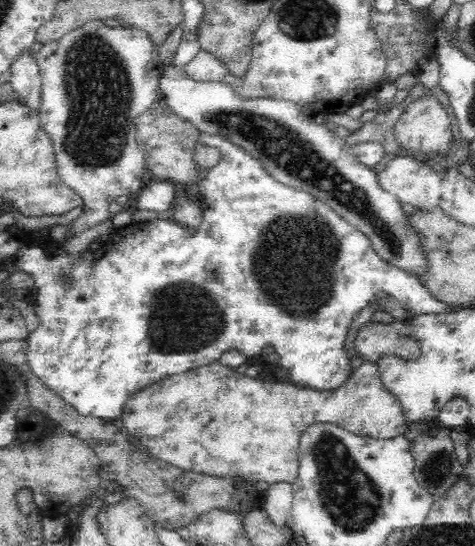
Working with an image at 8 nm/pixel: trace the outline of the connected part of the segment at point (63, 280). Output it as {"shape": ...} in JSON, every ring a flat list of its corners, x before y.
{"shape":[[199,134,199,142,204,146,218,149,221,158,210,171,203,173,196,188,200,196,203,218,195,235,183,232,178,224,163,216,146,222,132,221,126,226,114,230,110,233,109,239,104,242,105,251,100,259,94,259,90,249,79,254,78,257,66,256,66,253,49,257,45,255,45,250,36,244,24,244,17,251,16,265,18,265,19,271,24,271,34,278,34,296,31,303,38,317,38,326,32,333,29,333,26,339,28,342,27,364,34,375,46,384,50,391,54,392,54,395,74,407,80,415,117,422,123,414,125,403,130,401,130,398,134,397,135,393,143,387,152,385,162,378,216,362,224,352,236,351,243,353,248,358,257,357,264,345,274,347,279,357,279,366,284,371,288,371,287,382,302,388,322,391,338,389,348,381,352,367,356,362,355,359,348,359,343,347,344,339,350,329,350,321,356,313,369,305,374,296,380,293,388,294,397,299,404,309,415,313,416,316,455,311,454,307,432,297,420,279,410,276,405,270,396,268,378,257,369,237,350,225,350,222,340,217,329,205,318,201,310,193,279,183,264,169,261,161,254,159,244,149,219,135]]}

